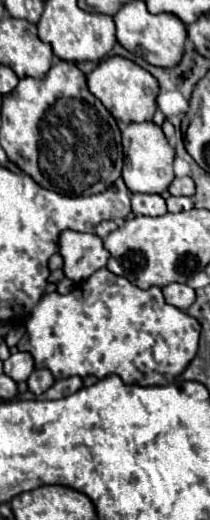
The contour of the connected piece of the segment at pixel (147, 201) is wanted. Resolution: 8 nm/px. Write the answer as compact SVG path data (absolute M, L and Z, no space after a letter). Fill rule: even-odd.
M132 194L132 212L142 216L166 214L166 202L160 194Z

